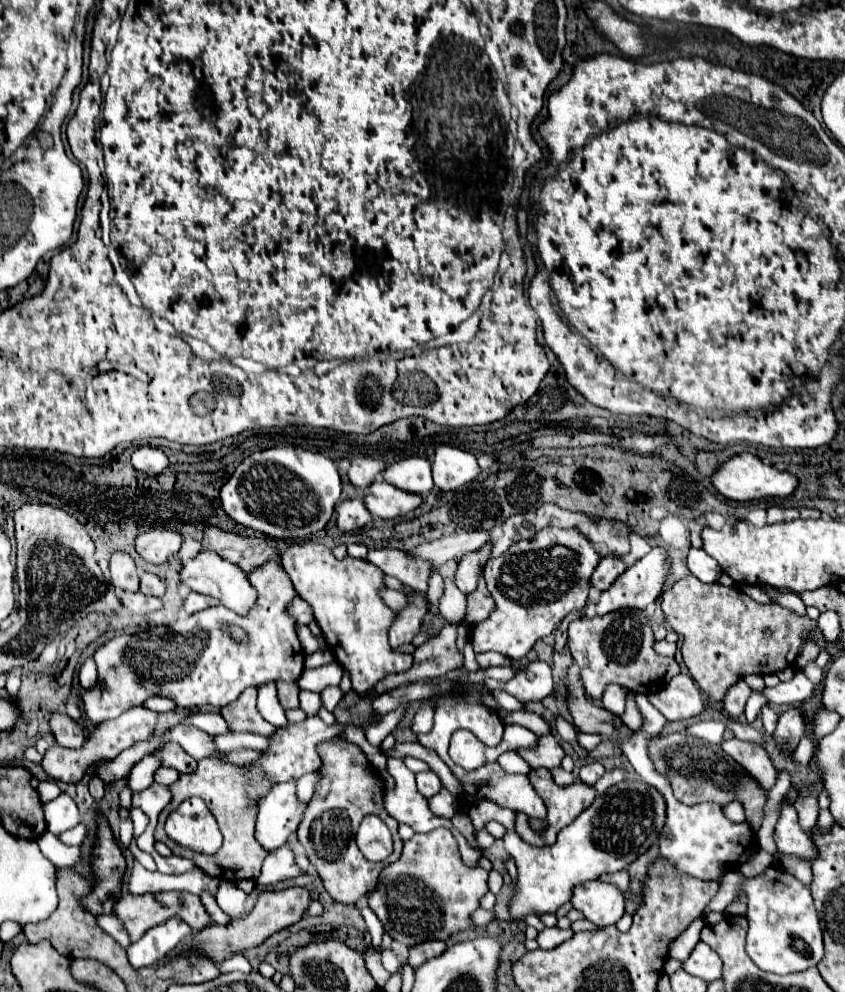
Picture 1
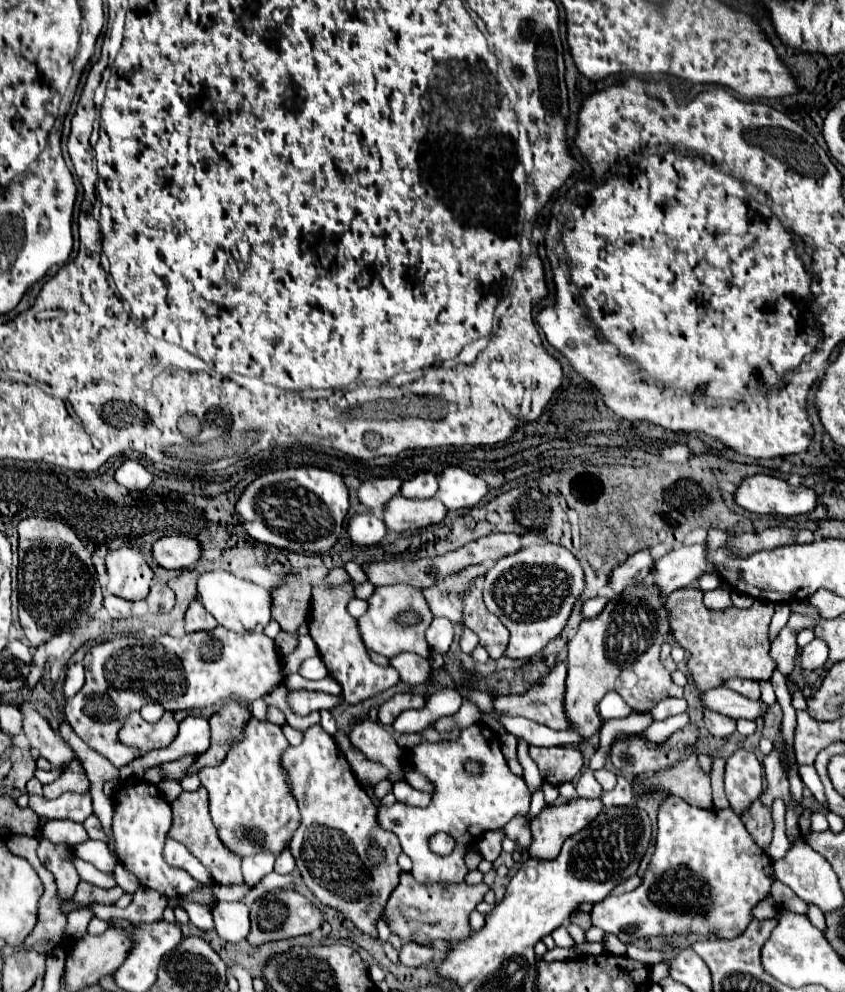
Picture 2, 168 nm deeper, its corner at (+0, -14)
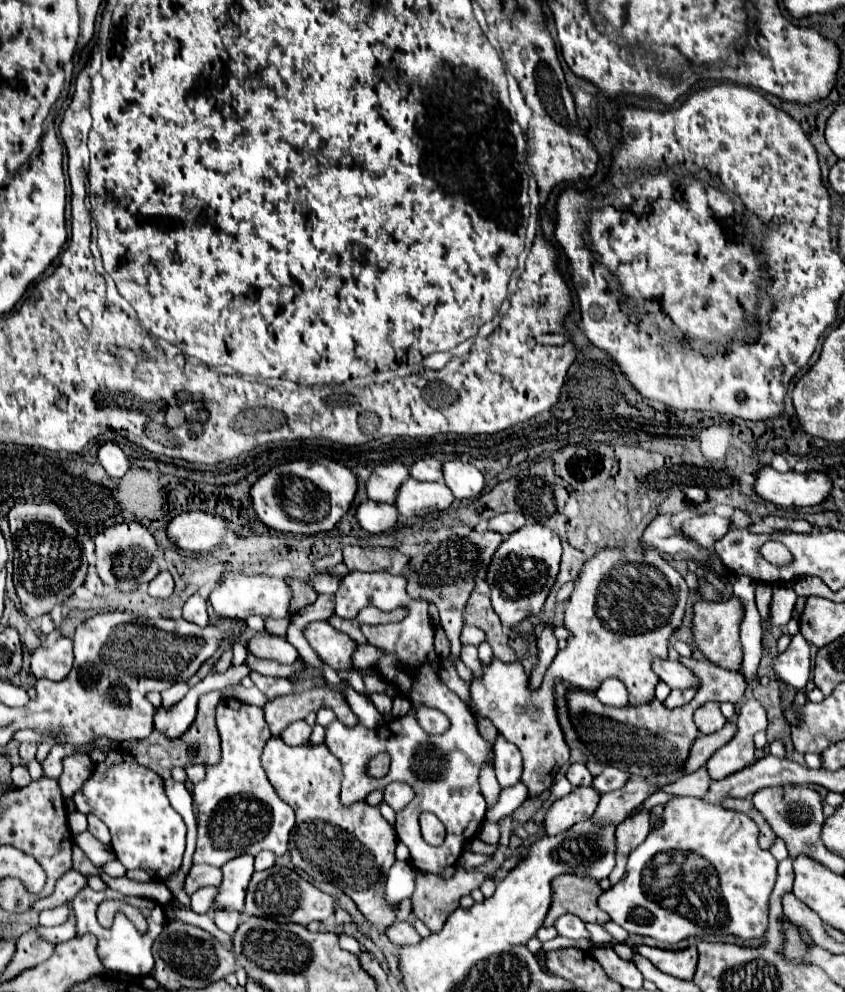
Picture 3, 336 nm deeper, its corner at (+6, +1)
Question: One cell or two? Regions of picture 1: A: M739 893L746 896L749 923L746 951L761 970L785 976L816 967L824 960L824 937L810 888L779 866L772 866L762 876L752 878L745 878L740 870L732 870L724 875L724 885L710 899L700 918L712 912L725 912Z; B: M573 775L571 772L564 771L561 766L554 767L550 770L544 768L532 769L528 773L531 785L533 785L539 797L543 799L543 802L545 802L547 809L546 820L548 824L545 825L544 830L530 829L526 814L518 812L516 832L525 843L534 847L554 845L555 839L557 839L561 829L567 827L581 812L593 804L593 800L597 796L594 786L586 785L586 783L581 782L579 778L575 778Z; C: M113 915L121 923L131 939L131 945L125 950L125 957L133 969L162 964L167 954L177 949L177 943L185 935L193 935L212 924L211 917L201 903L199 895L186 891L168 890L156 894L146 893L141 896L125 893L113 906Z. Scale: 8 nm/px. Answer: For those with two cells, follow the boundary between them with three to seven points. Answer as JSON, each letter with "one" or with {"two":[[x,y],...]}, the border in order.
{"A":"one","B":{"two":[[550,770],[550,775],[557,784],[569,784],[576,779]]},"C":{"two":[[193,932],[184,920],[173,915],[149,928],[138,940],[131,943]]}}

